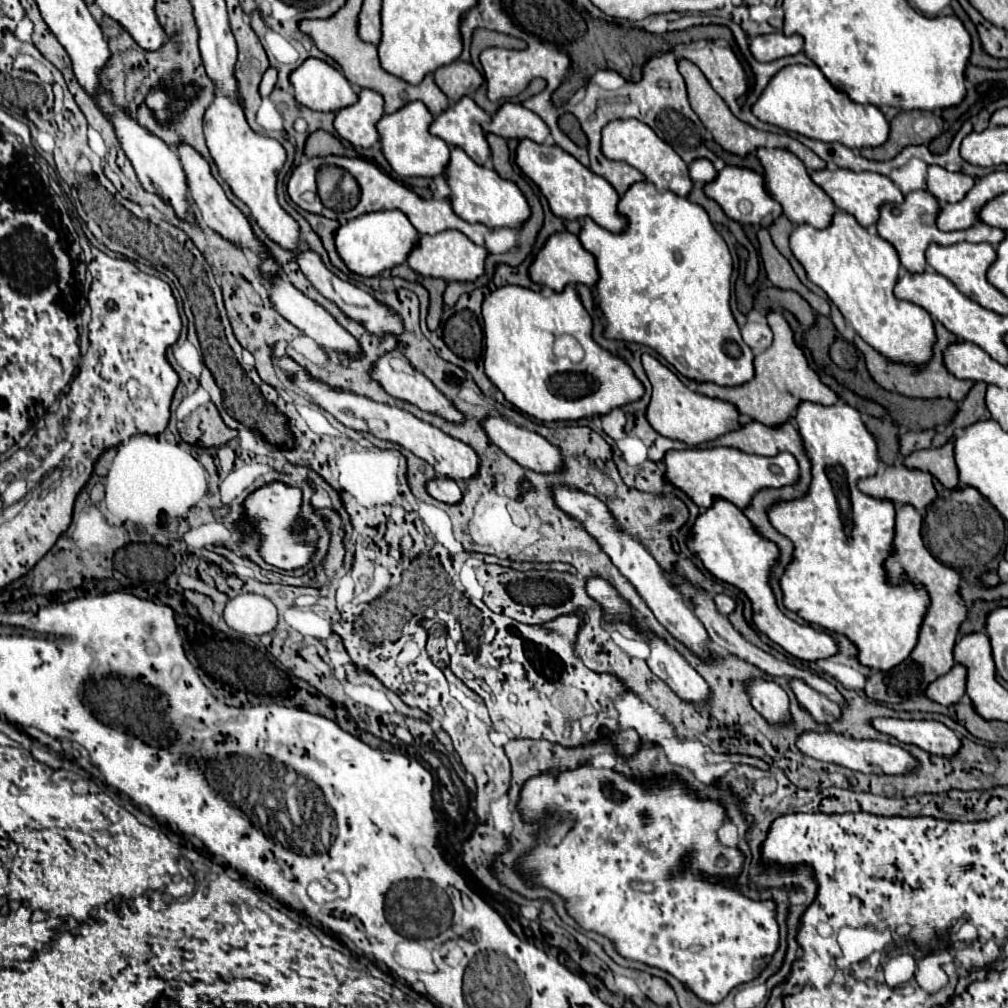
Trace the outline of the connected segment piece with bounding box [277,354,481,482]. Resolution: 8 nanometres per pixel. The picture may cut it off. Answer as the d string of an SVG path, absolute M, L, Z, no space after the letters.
M283 354L277 356L277 366L279 366L281 372L293 376L291 382L299 390L309 394L315 404L319 404L321 408L331 412L341 424L345 424L349 428L355 428L355 430L369 432L369 434L373 434L377 438L401 444L403 448L407 448L415 456L419 456L425 462L429 462L435 468L437 476L441 476L441 478L449 478L449 480L459 482L459 480L471 480L473 476L477 476L481 460L479 460L477 452L471 446L463 444L461 440L455 440L455 438L447 436L445 432L441 432L439 428L435 428L435 426L431 426L427 422L421 422L419 418L409 414L407 410L401 410L401 408L395 408L395 406L387 406L387 404L379 404L379 402L373 402L373 400L369 400L365 396L357 396L357 394L351 394L351 392L331 390L325 384L311 380L301 366L297 366L291 358L287 358Z

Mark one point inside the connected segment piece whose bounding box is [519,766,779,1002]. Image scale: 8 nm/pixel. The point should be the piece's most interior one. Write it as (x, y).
(620, 831)

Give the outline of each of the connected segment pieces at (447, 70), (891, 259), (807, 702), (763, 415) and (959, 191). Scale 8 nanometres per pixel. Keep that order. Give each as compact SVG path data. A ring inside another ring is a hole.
M461 60L437 68L433 78L439 90L453 102L457 102L461 96L471 96L483 82L483 76L477 72L477 68Z
M835 210L827 228L817 230L799 224L789 236L793 256L801 262L807 278L825 290L853 330L877 352L901 362L927 362L935 342L933 320L917 304L897 300L893 286L899 278L899 256L879 234L863 228L851 214Z
M789 680L789 684L799 704L813 716L817 724L831 724L841 718L841 708L835 702L823 698L823 694L811 690L809 686L803 686L803 682L799 680Z
M767 312L767 324L773 330L773 342L771 346L755 356L755 378L751 382L745 382L735 388L723 388L713 382L697 382L697 392L709 396L709 398L719 398L729 404L733 404L741 416L749 416L751 420L759 420L767 426L777 426L779 422L785 422L793 412L795 406L801 400L809 402L819 402L823 406L831 406L837 402L837 394L829 390L819 376L809 368L803 350L793 342L793 332L787 324L787 320L779 312Z
M927 166L927 190L939 202L959 202L975 180L963 172L949 172L941 166Z

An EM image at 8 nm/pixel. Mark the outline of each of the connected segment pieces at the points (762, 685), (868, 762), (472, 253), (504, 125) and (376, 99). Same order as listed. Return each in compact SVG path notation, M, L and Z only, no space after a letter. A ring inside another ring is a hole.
M751 680L747 688L751 696L753 708L771 724L791 724L791 712L789 712L789 698L781 686L775 682L765 680Z
M805 732L803 736L799 736L797 746L803 754L823 760L823 762L835 762L839 766L845 766L849 770L855 772L863 772L863 774L887 774L887 776L901 776L907 772L915 772L919 762L901 746L891 746L889 742L881 742L881 740L853 740L841 734L833 734L833 732Z
M443 230L435 236L419 236L417 244L407 256L407 264L421 276L433 276L443 280L475 280L483 274L487 250L483 246L473 244L459 230Z
M505 102L493 114L487 130L503 138L529 138L539 144L549 136L549 128L537 114L523 108L521 104L511 102Z
M361 88L357 92L357 96L359 96L359 100L355 104L335 112L335 122L333 124L335 124L337 134L343 140L351 142L355 148L369 148L369 146L373 146L379 140L377 130L375 130L375 122L383 116L383 98L377 92L369 90L369 88Z

